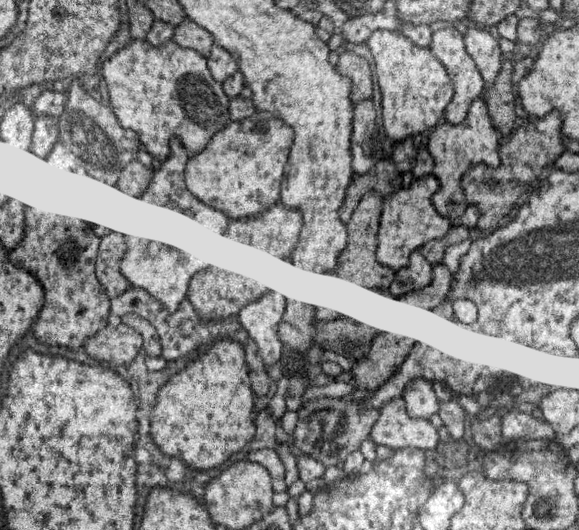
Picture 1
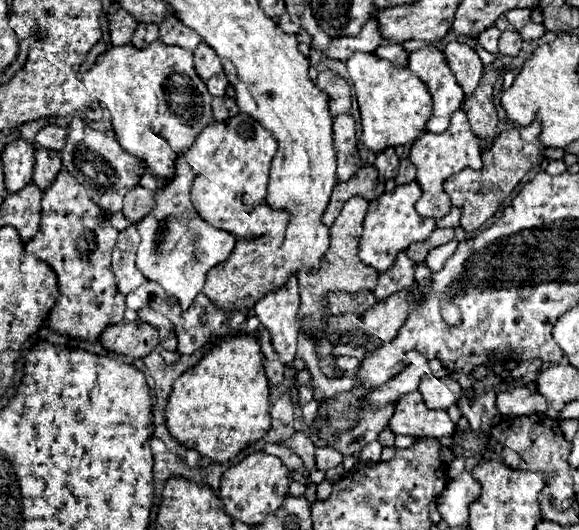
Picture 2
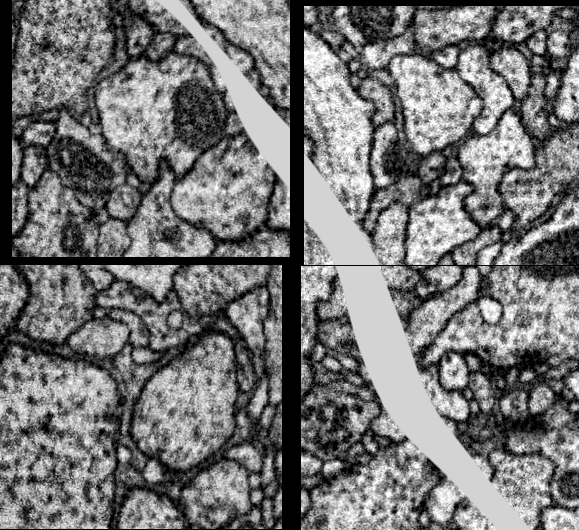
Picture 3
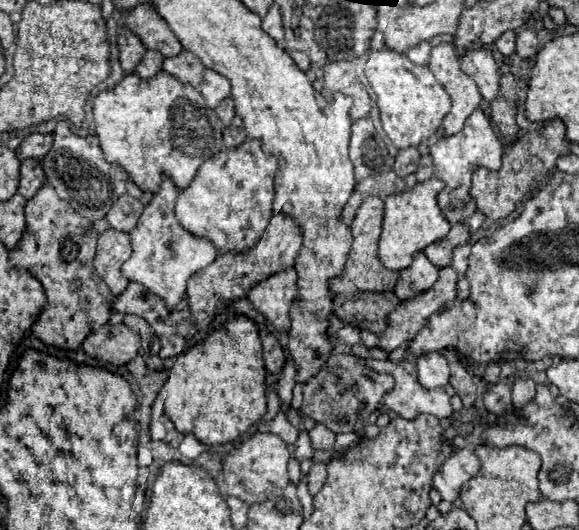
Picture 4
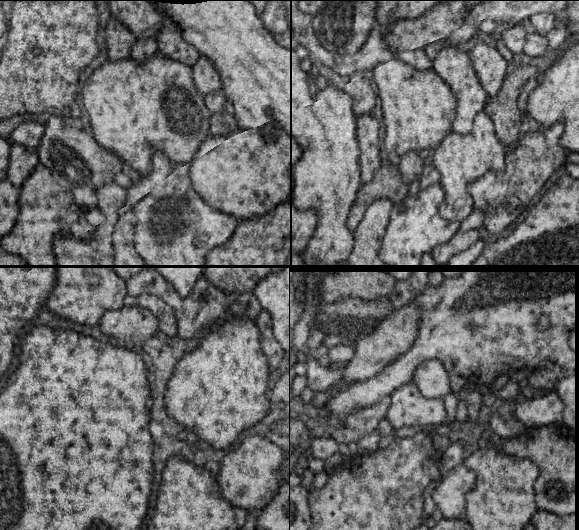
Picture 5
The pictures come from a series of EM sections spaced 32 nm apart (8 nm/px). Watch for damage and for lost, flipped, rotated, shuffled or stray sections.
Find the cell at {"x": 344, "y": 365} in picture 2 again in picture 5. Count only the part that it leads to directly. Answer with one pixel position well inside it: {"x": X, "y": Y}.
{"x": 339, "y": 355}

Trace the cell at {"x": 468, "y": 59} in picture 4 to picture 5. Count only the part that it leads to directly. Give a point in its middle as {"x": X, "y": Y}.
{"x": 491, "y": 68}

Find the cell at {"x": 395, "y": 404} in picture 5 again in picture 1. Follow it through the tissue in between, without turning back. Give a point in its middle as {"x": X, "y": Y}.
{"x": 394, "y": 429}

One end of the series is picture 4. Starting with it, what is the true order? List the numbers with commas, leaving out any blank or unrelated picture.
4, 3, 1, 2, 5

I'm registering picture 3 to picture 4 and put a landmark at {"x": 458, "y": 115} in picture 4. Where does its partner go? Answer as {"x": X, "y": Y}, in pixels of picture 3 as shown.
{"x": 489, "y": 117}

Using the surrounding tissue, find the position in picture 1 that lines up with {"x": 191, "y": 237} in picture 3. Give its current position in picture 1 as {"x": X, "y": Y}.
{"x": 203, "y": 217}

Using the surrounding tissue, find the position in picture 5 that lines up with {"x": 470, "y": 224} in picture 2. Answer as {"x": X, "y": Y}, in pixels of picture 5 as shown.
{"x": 495, "y": 227}

